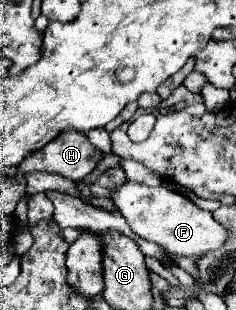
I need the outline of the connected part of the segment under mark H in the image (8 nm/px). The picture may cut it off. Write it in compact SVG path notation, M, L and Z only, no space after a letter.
M62 130L54 142L48 142L36 154L22 160L20 170L60 174L72 182L82 182L102 160L102 152L94 148L86 134L76 130Z

